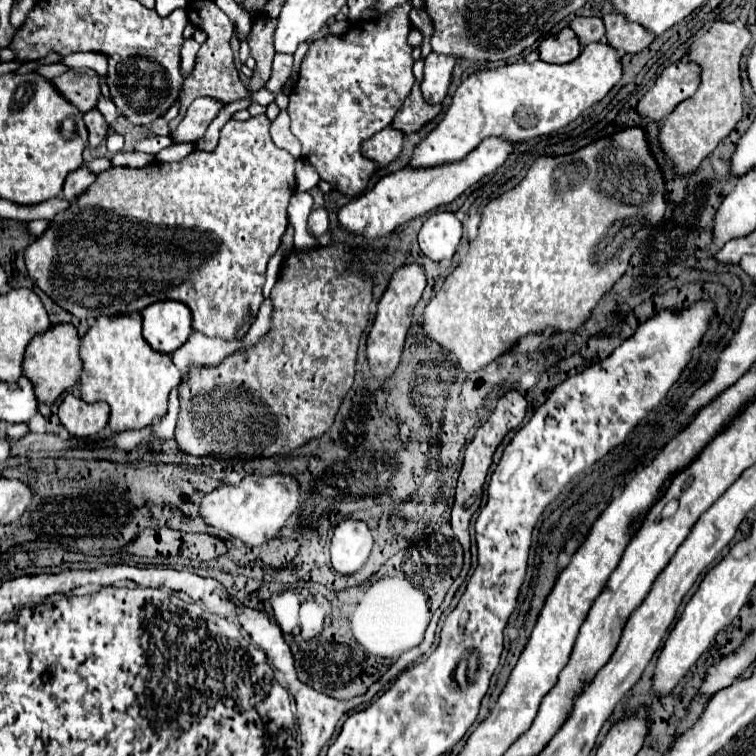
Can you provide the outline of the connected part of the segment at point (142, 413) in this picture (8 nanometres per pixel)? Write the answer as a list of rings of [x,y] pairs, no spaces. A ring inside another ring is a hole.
[[[140,314],[98,318],[82,338],[80,358],[84,364],[80,376],[80,398],[88,404],[106,402],[110,406],[108,426],[112,434],[144,430],[152,426],[156,418],[164,418],[168,394],[182,378],[170,356],[162,356],[146,346]]]

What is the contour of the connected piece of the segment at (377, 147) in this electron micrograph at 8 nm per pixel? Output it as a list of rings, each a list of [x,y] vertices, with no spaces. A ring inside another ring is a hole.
[[[388,126],[386,130],[374,134],[374,138],[366,140],[360,152],[362,156],[378,162],[380,168],[386,168],[390,162],[394,162],[400,156],[402,140],[404,140],[404,134]]]

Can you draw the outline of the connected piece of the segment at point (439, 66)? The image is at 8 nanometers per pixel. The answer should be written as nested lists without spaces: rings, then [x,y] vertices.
[[[430,54],[424,60],[424,80],[422,80],[422,96],[430,104],[440,104],[448,92],[452,68],[456,64],[456,58],[444,56],[444,54]]]

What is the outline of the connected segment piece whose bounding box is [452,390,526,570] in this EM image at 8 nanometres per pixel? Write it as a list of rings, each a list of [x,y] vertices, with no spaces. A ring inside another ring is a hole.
[[[510,390],[506,392],[498,404],[496,404],[496,410],[492,412],[492,416],[488,418],[488,422],[476,432],[474,440],[470,442],[468,450],[466,450],[466,456],[464,456],[464,466],[460,470],[460,476],[458,476],[458,486],[456,486],[456,502],[454,502],[454,508],[452,508],[452,530],[454,534],[458,536],[462,548],[464,548],[464,568],[468,570],[470,566],[470,532],[468,532],[468,526],[470,526],[470,520],[472,520],[472,514],[480,508],[482,504],[482,488],[484,488],[484,482],[486,482],[486,474],[488,474],[488,468],[492,464],[492,456],[496,452],[496,448],[500,446],[500,442],[504,440],[504,436],[514,430],[522,420],[524,420],[524,414],[526,414],[526,400],[520,392],[516,390]]]

